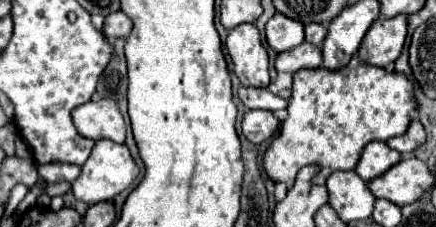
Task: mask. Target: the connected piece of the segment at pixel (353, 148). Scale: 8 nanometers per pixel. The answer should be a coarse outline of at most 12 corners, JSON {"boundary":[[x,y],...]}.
{"boundary":[[301,69],[263,157],[291,187],[355,169],[419,103],[403,73]]}

